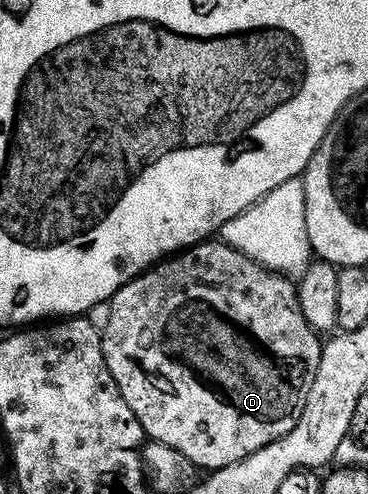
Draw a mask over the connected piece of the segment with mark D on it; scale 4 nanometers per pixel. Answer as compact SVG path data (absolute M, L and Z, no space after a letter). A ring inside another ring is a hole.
M222 241L196 243L194 247L159 260L154 267L148 267L146 271L134 275L128 283L121 285L121 289L117 289L117 293L109 300L109 317L101 329L101 338L105 365L109 365L109 373L113 381L117 381L121 397L125 397L125 405L129 405L137 421L141 421L144 436L148 440L177 449L182 455L189 457L196 468L207 467L208 472L233 465L249 457L249 453L257 453L257 449L277 441L285 433L289 433L293 425L297 425L305 409L305 397L309 397L309 385L313 385L313 377L317 373L317 365L323 352L320 336L310 327L299 308L296 284L288 276L263 267L245 253Z

